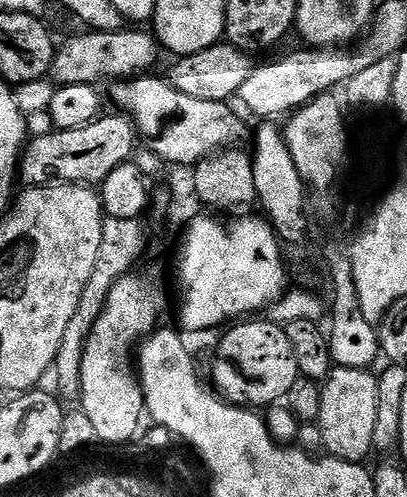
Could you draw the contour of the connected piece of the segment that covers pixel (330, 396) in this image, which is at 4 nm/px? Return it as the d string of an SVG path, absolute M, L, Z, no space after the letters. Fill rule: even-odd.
M335 366L331 375L322 385L323 393L319 396L319 436L323 439L322 451L326 455L344 460L350 464L363 464L367 455L373 452L373 429L377 422L377 382L378 375L366 372L363 366Z

